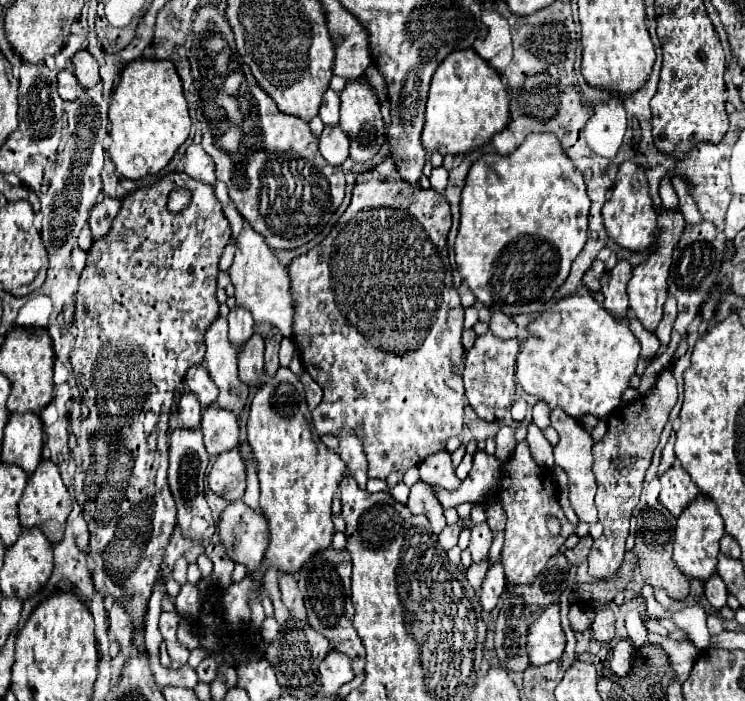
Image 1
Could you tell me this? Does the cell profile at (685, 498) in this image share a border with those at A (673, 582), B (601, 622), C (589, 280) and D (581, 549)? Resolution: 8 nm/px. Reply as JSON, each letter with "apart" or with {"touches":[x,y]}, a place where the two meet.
{"A":{"touches":[667,510]},"B":"apart","C":"apart","D":"apart"}

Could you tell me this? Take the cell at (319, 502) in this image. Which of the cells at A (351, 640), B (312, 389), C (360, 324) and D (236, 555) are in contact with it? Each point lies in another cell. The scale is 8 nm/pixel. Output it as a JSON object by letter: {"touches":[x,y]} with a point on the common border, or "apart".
{"A":{"touches":[311,557]},"B":{"touches":[305,395]},"C":{"touches":[312,425]},"D":{"touches":[267,545]}}

